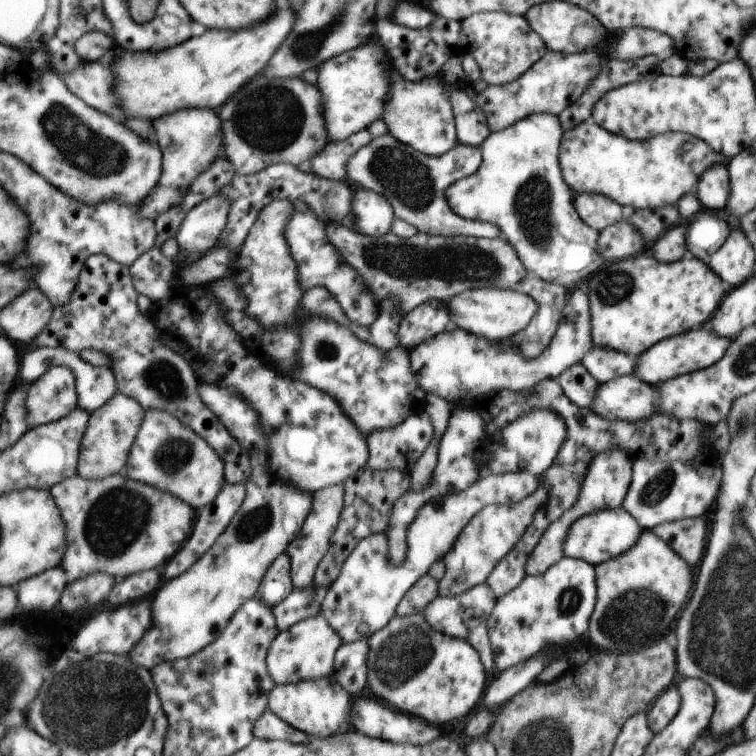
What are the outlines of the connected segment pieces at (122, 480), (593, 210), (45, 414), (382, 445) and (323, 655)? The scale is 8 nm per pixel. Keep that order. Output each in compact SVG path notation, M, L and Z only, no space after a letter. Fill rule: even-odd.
M117 473L104 479L91 480L77 474L59 482L52 489L53 496L57 496L57 506L67 522L67 546L63 557L63 570L71 576L73 582L84 579L98 572L109 573L122 580L137 574L141 570L151 570L165 564L173 554L181 548L185 538L192 532L193 511L184 501L171 497L161 491L149 490L144 483L137 483L123 473Z
M579 193L575 203L580 219L598 232L621 220L622 206L609 197L595 193Z
M69 367L50 368L29 386L26 407L30 428L65 418L78 403L75 373Z
M419 412L408 416L403 423L392 429L382 429L381 431L370 433L367 438L368 458L363 468L372 471L396 470L407 473L413 468L413 464L419 460L423 454L429 440L433 436L433 428L427 414Z
M319 612L315 616L297 621L288 629L279 630L267 652L268 672L277 685L322 679L329 676L332 671L335 652L340 646L341 639Z

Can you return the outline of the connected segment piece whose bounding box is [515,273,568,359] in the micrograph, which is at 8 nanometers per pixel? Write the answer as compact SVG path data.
M527 273L516 284L515 290L532 297L539 305L537 320L529 322L517 337L520 353L530 359L549 344L565 306L568 291L565 287L541 280L532 273Z

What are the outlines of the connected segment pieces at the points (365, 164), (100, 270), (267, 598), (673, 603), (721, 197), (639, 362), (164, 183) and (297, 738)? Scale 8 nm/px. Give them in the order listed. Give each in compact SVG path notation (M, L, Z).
M388 132L383 136L372 138L364 147L346 160L346 182L355 182L357 186L380 193L389 200L395 218L408 221L422 233L429 235L457 236L496 239L501 237L496 225L465 219L457 216L448 206L443 191L447 184L473 174L481 164L480 149L473 145L457 142L451 150L439 156L417 152L409 145L403 144Z
M101 253L90 256L80 274L80 282L73 293L72 302L67 307L56 307L51 326L47 326L37 340L30 343L29 348L65 347L78 353L85 349L104 352L111 359L109 367L116 372L118 392L137 399L147 410L160 410L176 417L182 425L186 425L187 428L192 429L197 436L201 437L223 461L225 483L243 483L250 473L247 450L243 450L243 446L227 433L221 420L200 399L199 382L197 382L197 376L191 368L190 362L165 344L161 338L162 330L156 321L141 314L141 310L137 306L139 293L135 288L133 279L131 268L124 264Z
M283 553L265 571L257 587L256 597L270 608L279 604L292 590L288 556Z
M650 529L643 530L633 548L604 563L594 565L594 571L596 599L588 620L586 635L597 650L612 653L632 653L657 642L669 628L673 616L685 604L687 592L691 588L689 564Z
M723 164L710 167L698 181L698 186L693 192L700 201L704 210L717 212L725 209L730 193L728 172Z
M706 326L693 332L683 332L679 336L673 336L669 340L661 340L661 344L655 343L647 351L635 358L636 366L632 374L647 384L665 383L676 376L689 374L715 364L729 348L731 339L717 337Z
M209 109L185 110L161 124L153 124L155 138L164 152L164 174L152 194L140 206L140 216L156 221L165 211L182 202L190 185L212 166L223 150L220 118Z
M265 710L261 720L254 725L253 737L263 740L290 741L293 744L307 744L311 740L308 735L279 720L277 715Z

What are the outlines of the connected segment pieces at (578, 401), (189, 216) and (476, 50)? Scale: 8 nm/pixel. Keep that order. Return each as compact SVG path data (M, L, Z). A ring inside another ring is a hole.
M581 363L565 367L565 370L559 376L556 376L555 379L561 387L563 394L575 406L591 410L592 400L599 384L583 368Z
M221 193L191 207L176 232L178 250L196 253L217 246L216 242L227 226L229 210L230 202Z
M483 11L460 21L462 52L473 57L480 70L480 78L490 85L512 83L532 64L539 62L547 51L544 41L524 19L505 11Z

